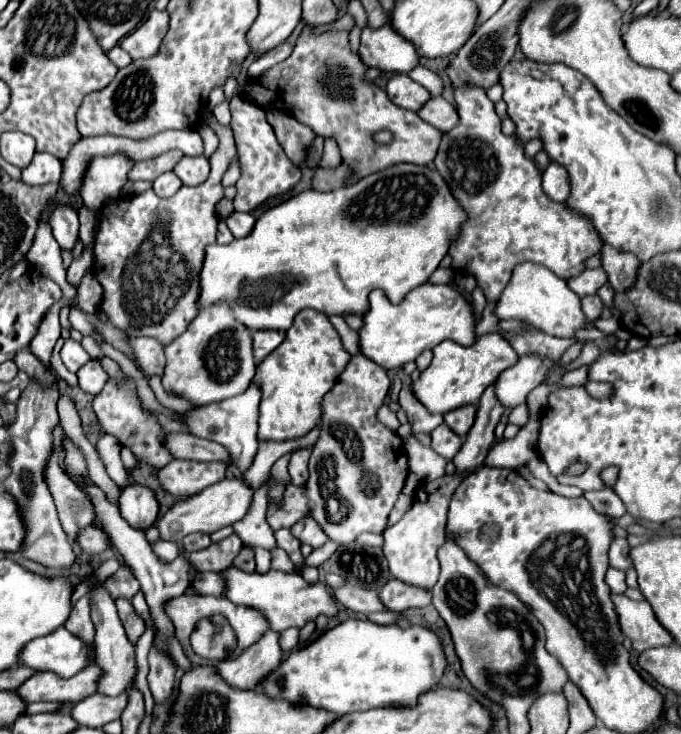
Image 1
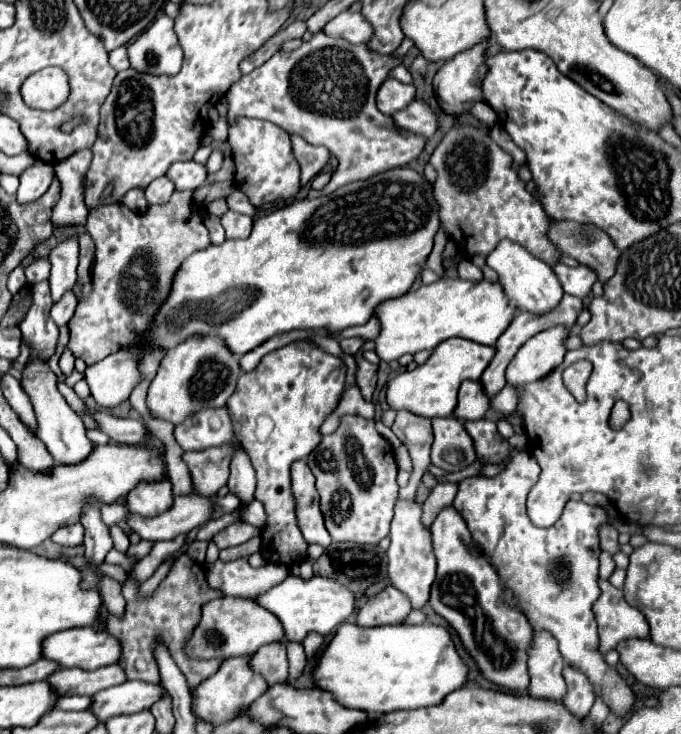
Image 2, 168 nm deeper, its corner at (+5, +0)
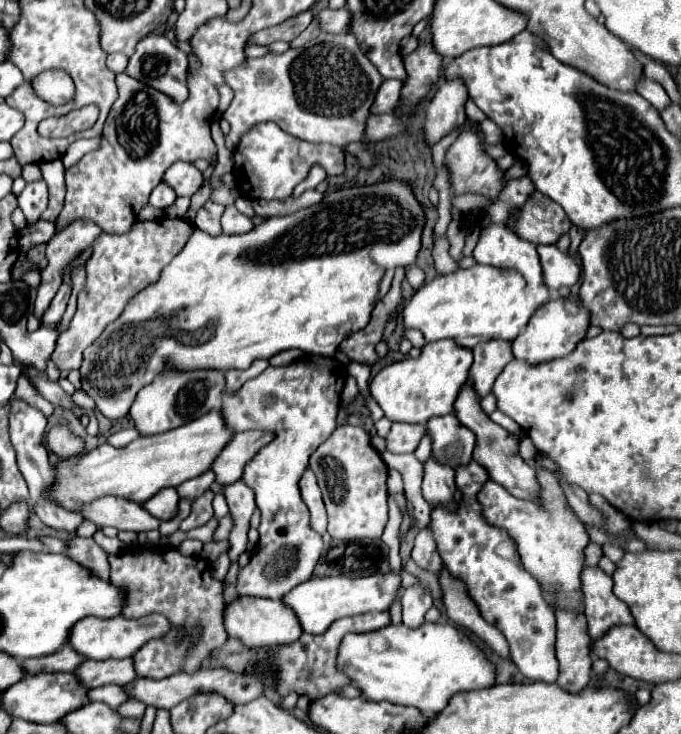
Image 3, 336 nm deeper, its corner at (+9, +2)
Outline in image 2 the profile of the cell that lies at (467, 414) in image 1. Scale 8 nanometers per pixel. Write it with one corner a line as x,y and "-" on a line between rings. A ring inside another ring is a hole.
466,380
460,386
458,406
452,412
452,416
458,418
458,420
464,420
464,422
468,422
468,420
474,422
474,420
482,420
488,408
490,408
490,404
488,404
488,400
484,396
484,390
482,390
480,382

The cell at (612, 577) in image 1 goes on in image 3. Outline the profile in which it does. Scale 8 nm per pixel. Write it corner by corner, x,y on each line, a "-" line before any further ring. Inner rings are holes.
590,542
590,544
584,548
584,560
586,560
586,564
590,564
590,566
596,566
600,558
602,558
602,548
600,548
598,544

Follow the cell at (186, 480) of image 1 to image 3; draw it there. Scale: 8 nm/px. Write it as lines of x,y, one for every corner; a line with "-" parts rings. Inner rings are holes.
246,430
234,434
232,442
220,452
220,456
212,464
212,470
216,472
216,482
232,484
240,480
248,460
252,460
260,448
272,442
272,436
274,434
268,430

